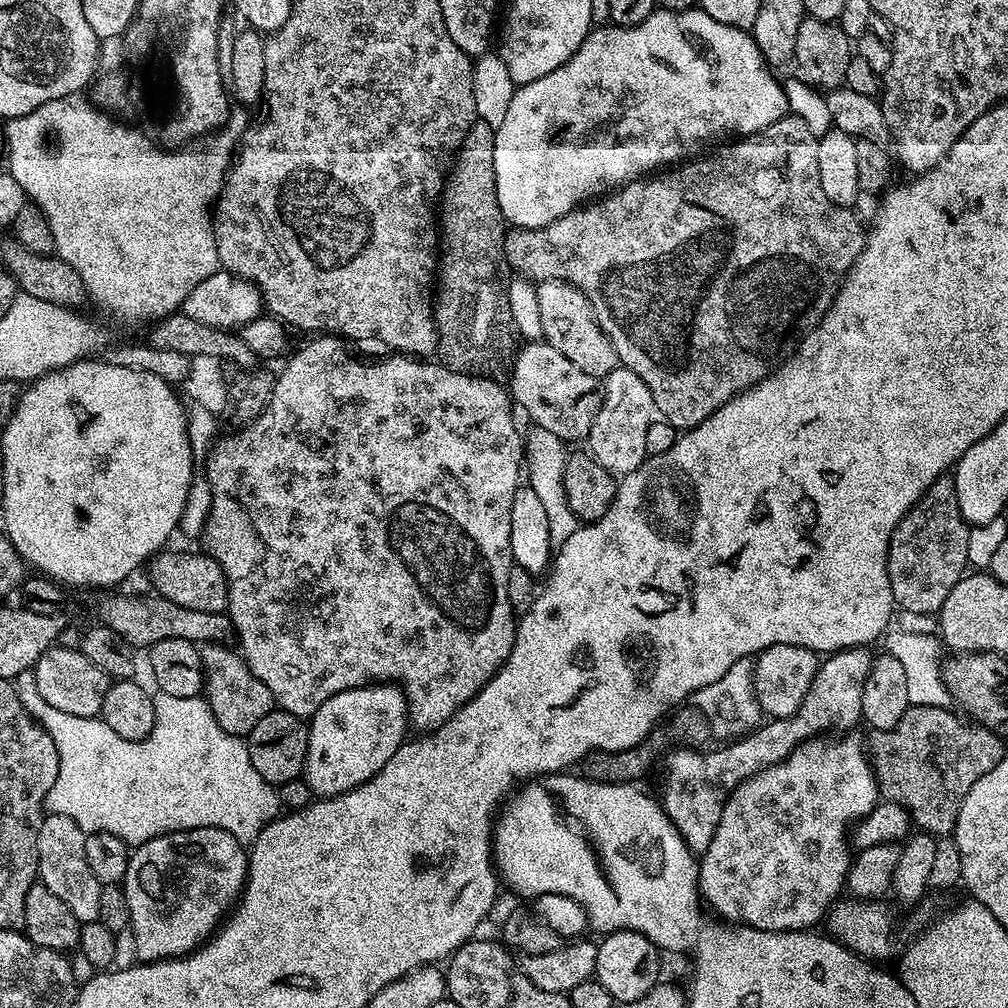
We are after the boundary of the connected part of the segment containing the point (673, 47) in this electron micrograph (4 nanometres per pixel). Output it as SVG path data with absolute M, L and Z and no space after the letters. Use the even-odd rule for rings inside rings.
M699 6L687 8L681 12L657 10L652 12L646 22L635 24L632 28L593 27L580 49L565 64L558 66L558 70L546 74L546 78L538 78L529 84L521 84L515 89L509 110L506 111L505 121L496 128L494 178L498 186L498 206L502 210L505 221L517 229L545 228L555 220L575 212L577 208L623 185L691 157L696 154L691 154L691 152L698 151L708 139L716 140L719 136L728 135L728 137L743 138L758 133L763 128L768 128L774 122L781 120L789 111L787 98L784 97L784 85L778 78L776 81L776 76L771 71L775 72L764 59L762 50L757 46L751 31L726 26L718 22L718 18L710 18L710 14L706 14Z

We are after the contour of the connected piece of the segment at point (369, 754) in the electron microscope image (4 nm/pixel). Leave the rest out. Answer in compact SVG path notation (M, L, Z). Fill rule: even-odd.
M377 682L366 684L363 688L351 688L342 694L334 694L334 698L326 698L322 706L310 718L308 724L308 753L304 759L302 779L307 784L313 797L327 798L329 796L343 796L345 792L362 786L405 743L404 731L409 731L408 701L404 698L404 689L391 682Z

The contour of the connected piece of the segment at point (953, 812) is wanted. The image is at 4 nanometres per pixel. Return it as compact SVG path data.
M909 705L898 726L890 731L873 729L866 740L866 751L872 761L881 797L887 803L900 804L906 808L913 823L929 835L946 836L955 829L957 812L970 787L1006 754L1003 737L984 725L966 722L952 713L949 707Z

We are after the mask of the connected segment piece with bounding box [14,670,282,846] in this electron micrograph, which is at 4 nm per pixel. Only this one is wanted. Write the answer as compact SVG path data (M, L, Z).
M29 670L14 677L18 702L54 738L58 750L58 774L44 799L49 813L65 816L84 833L105 832L116 835L128 846L139 846L156 836L169 832L189 832L192 828L226 830L236 840L251 842L263 828L281 815L279 791L254 770L247 743L241 737L226 734L214 718L207 699L200 696L174 697L157 691L154 696L154 730L145 740L118 738L110 726L99 718L78 718L62 714L38 694L35 671Z

